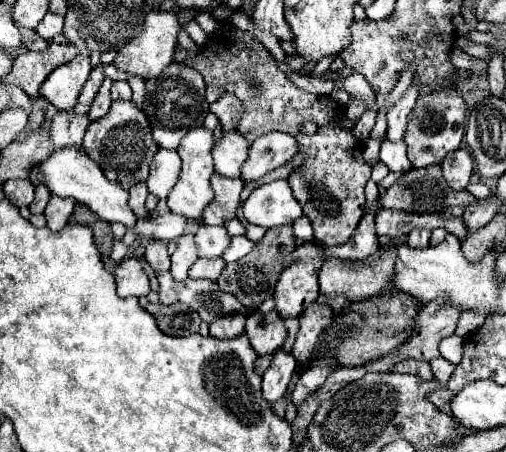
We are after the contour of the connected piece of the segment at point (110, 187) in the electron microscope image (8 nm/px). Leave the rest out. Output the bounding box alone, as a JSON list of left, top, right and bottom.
[29,146,137,228]

